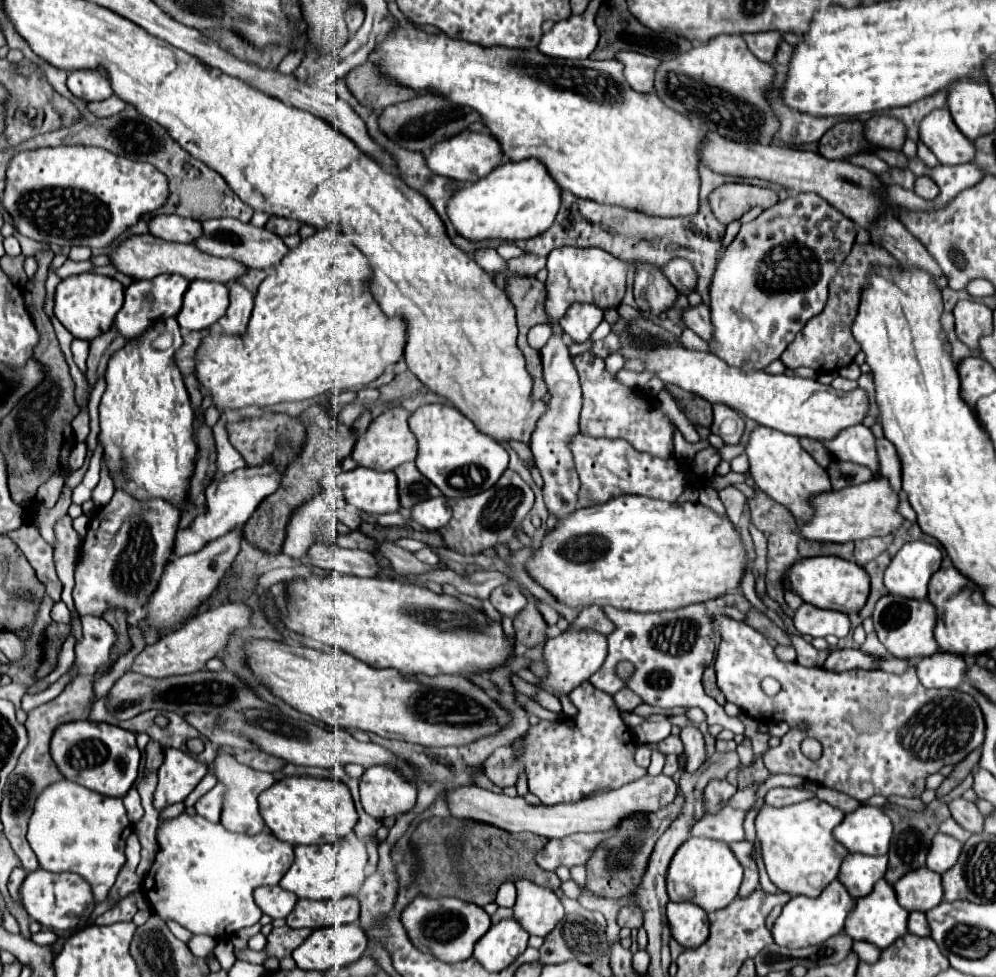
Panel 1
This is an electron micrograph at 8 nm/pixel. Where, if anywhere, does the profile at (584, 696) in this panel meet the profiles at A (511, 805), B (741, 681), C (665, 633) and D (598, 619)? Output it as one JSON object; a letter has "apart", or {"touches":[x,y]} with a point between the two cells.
{"A":{"touches":[593,793]},"B":"apart","C":{"touches":[600,689]},"D":"apart"}

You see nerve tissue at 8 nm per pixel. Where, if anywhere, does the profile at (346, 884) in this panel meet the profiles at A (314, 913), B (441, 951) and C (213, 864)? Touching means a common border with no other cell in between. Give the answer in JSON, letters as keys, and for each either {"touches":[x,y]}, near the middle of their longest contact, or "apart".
{"A":{"touches":[327,899]},"B":"apart","C":{"touches":[289,867]}}

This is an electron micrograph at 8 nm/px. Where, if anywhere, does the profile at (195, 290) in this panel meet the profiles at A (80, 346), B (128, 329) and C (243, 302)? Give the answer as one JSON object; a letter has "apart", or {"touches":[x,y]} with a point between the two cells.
{"A":"apart","B":{"touches":[182,299]},"C":{"touches":[228,304]}}

